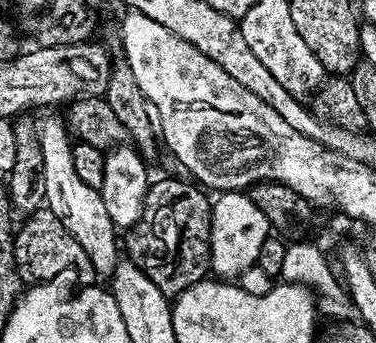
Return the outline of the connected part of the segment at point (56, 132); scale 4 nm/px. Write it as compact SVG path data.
M63 119L41 123L38 131L44 163L42 178L46 178L46 207L58 214L58 222L62 222L62 226L74 234L78 246L86 250L86 258L90 258L92 263L92 272L105 278L111 277L122 259L122 248L118 243L118 229L114 222L110 222L110 213L106 210L106 202L102 202L100 189L86 186L86 182L78 178L72 153L73 141Z

